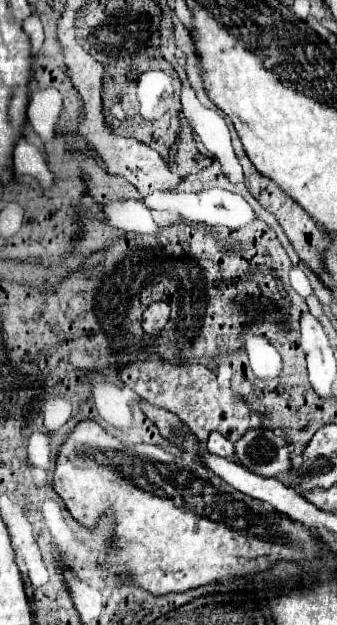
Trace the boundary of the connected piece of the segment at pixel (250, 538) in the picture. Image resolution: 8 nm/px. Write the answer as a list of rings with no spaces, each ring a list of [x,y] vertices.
[[[81,421],[63,443],[53,477],[53,489],[61,495],[71,515],[83,525],[95,525],[105,509],[113,509],[117,525],[107,567],[111,573],[133,577],[139,587],[153,595],[187,591],[225,577],[261,571],[279,559],[309,563],[317,553],[315,541],[303,525],[279,517],[275,509],[263,511],[261,501],[247,501],[247,495],[231,489],[213,471],[155,445],[123,445],[105,433],[105,429],[95,421]]]

